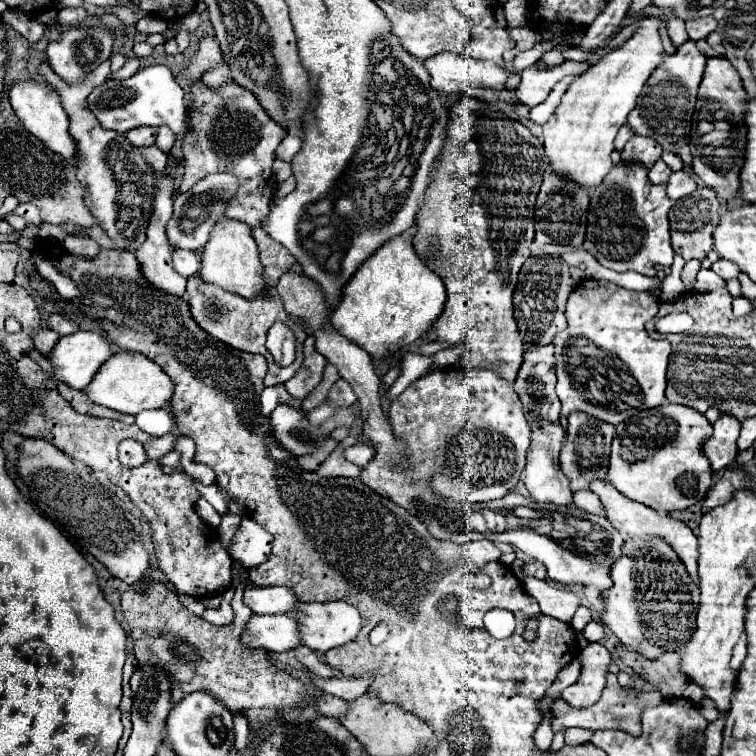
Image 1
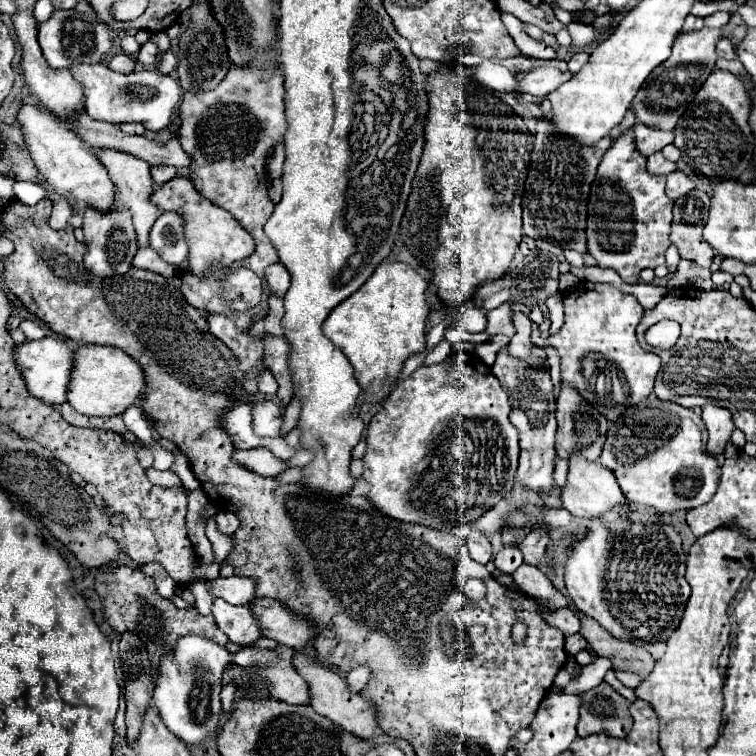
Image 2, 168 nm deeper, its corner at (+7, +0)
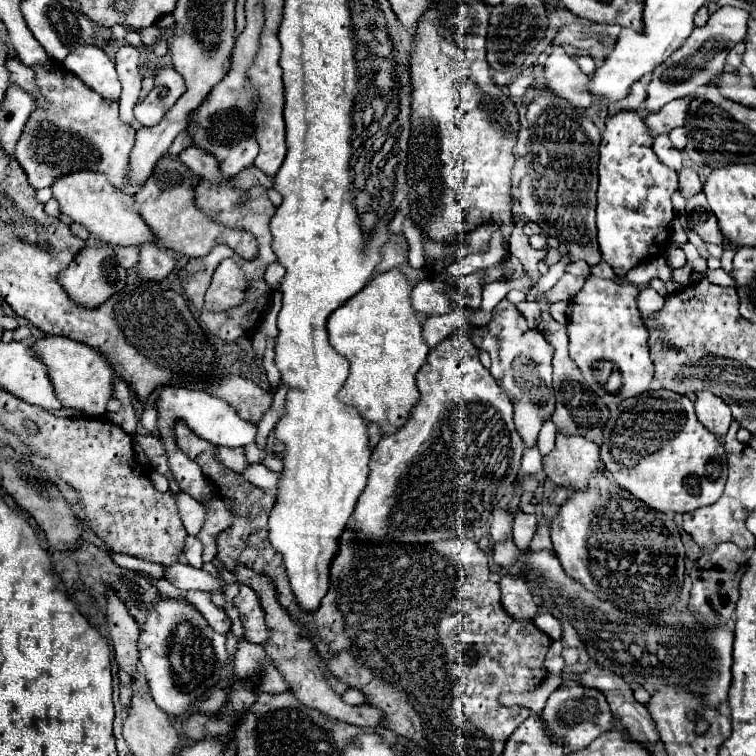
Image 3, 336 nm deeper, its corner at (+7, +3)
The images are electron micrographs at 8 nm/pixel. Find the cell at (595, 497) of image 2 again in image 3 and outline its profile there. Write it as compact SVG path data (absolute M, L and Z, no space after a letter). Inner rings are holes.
M556 436L556 448L544 458L546 476L572 492L586 490L590 476L604 474L600 450L582 436Z

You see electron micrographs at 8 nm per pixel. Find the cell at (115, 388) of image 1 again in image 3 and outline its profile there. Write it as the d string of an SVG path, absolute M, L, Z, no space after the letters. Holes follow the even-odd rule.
M46 336L44 340L38 340L34 344L34 350L38 350L38 356L46 360L46 366L50 370L50 378L54 382L54 390L62 406L84 410L92 416L106 414L106 404L114 398L114 380L116 370L110 368L112 364L108 358L104 358L102 352L96 348L90 348L88 344L64 338L64 336Z

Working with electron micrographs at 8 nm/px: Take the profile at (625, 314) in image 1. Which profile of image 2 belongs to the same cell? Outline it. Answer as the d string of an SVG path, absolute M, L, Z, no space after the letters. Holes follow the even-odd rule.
M582 281L576 291L568 293L564 297L564 325L562 329L548 337L548 341L558 349L560 359L562 359L562 379L574 383L574 379L580 383L582 381L582 357L586 353L600 353L606 357L606 361L618 365L622 369L622 375L626 377L628 389L630 389L630 405L636 405L644 401L652 389L654 389L654 379L660 369L660 357L654 353L644 351L638 345L636 339L636 325L642 319L642 305L636 301L634 295L626 295L618 291L612 285L606 283L590 283Z

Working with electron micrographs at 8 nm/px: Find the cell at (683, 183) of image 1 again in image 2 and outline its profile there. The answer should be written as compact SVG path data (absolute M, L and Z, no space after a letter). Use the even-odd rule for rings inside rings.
M674 171L670 173L668 177L668 183L666 183L666 193L670 199L680 199L684 195L688 195L692 189L694 189L694 181L684 173L684 171Z

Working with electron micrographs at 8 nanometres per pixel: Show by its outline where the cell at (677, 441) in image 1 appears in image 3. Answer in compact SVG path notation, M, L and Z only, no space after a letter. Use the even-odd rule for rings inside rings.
M658 390L616 406L600 446L602 462L620 488L660 512L690 512L714 504L726 484L726 452L694 412L688 396Z

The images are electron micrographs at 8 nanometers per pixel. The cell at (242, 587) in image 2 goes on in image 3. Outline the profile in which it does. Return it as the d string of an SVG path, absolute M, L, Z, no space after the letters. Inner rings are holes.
M174 564L166 568L164 578L174 584L182 594L186 590L204 590L204 592L224 592L224 580L216 578L204 570L186 566L186 564Z

